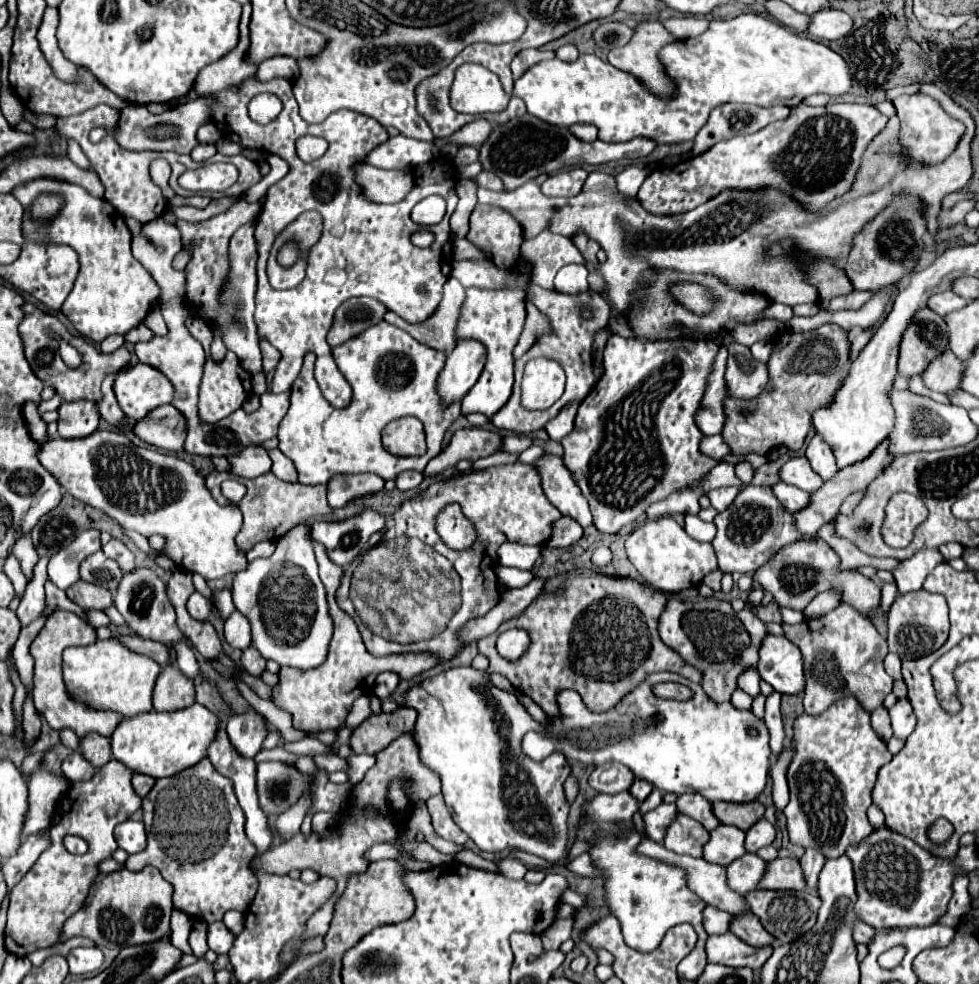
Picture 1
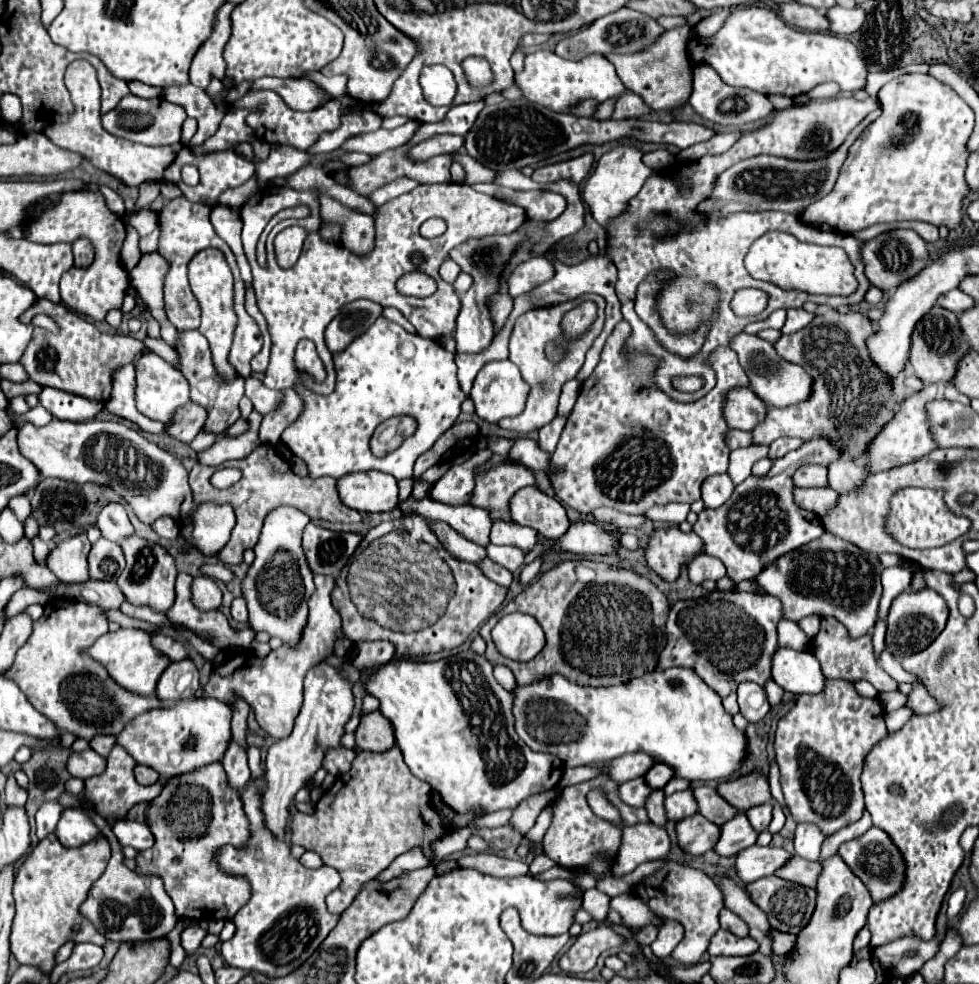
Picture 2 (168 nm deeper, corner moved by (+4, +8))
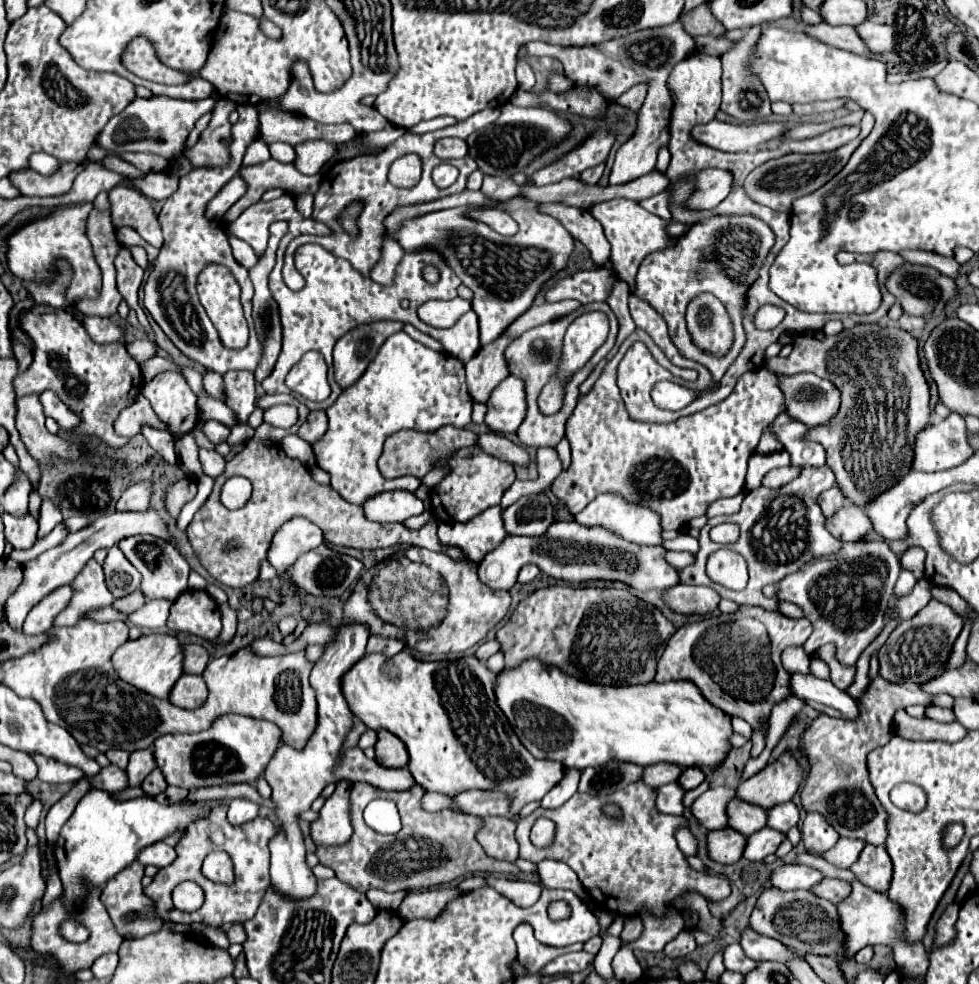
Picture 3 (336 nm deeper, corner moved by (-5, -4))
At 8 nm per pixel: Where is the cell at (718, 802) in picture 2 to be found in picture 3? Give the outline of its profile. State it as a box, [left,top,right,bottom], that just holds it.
[727,798,767,836]

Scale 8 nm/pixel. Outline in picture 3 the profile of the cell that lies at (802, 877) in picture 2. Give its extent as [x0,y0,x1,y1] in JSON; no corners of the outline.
[811,878,851,904]

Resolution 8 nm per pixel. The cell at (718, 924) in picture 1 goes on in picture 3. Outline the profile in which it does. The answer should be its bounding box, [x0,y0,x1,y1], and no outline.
[739,928,791,962]

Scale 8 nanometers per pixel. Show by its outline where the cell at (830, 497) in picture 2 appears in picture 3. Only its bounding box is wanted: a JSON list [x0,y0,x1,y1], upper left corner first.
[825,502,873,542]

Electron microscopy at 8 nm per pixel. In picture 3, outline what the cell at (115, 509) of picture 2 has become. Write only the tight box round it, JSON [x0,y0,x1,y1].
[117,484,151,512]

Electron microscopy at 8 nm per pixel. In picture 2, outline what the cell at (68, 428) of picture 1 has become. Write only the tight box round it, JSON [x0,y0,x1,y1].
[40,386,102,422]

